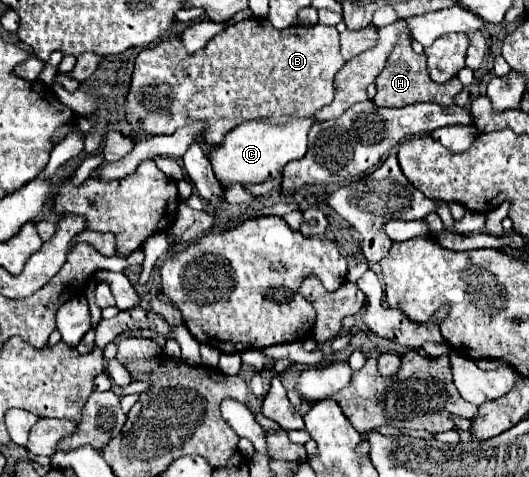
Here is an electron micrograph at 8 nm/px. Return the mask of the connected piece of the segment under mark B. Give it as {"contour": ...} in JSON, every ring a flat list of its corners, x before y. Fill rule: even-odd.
{"contour":[[252,17,252,19,244,19,244,21,238,21,234,25,230,25,228,29,224,29,222,33,218,33,216,37,212,37,208,41,208,45,200,51,196,51,194,55,186,55,184,53,184,47,180,45,180,39,176,37,168,37,164,39,162,43,154,45,154,47,148,47,148,49,142,49,136,57,136,67,134,67,134,75,132,75,132,89,126,97,126,119,134,125,138,125,140,129,144,129,146,133,150,135,172,135,176,129,188,125,188,123,206,123,208,125,208,131,204,133,204,139,208,139,208,145,220,145,224,141,224,135,228,131,232,131,236,125,240,125,242,121,248,121,248,119,258,119,262,115,296,115,296,117,304,117,304,115,314,115,318,109,322,109,324,105,330,105,332,99,334,99,334,77,336,73,344,67,346,59,338,53,338,31,336,27,328,27,328,25,294,25,294,27,288,27,284,31,278,31,272,27,272,23,268,19,262,19,262,17]]}

